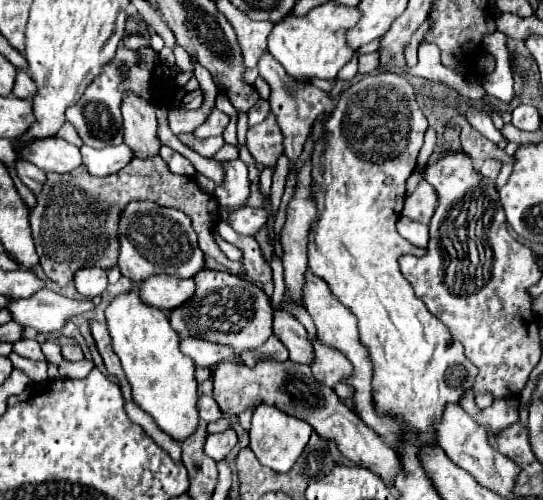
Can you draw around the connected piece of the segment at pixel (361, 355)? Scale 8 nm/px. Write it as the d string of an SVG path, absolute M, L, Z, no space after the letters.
M310 269L306 271L306 283L302 287L302 305L304 309L310 313L310 317L314 319L316 325L316 333L318 337L336 347L338 351L342 351L354 365L354 373L344 381L348 385L352 385L356 389L354 393L354 409L358 411L360 419L366 421L366 425L370 425L388 445L394 445L400 437L404 437L404 433L408 433L406 429L402 429L402 421L400 419L392 419L392 417L380 417L374 411L374 401L372 401L372 363L368 357L368 351L362 347L360 339L358 339L358 327L356 327L356 317L350 309L346 309L328 289L326 281L322 281L320 277L316 277L314 273L310 273Z

